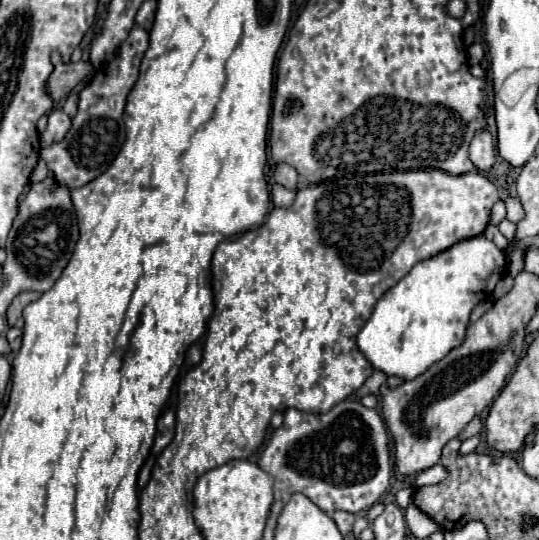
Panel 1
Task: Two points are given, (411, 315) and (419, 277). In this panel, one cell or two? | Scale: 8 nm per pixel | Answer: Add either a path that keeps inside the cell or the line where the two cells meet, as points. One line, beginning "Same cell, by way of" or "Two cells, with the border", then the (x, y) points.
Same cell, by way of (415, 299)

